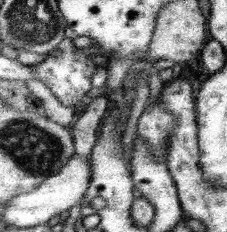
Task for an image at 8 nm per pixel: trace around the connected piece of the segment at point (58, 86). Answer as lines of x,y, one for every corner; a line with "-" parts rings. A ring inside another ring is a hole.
63,39
58,49
62,54
48,55
44,61
30,67
36,79
43,81
59,101
72,107
89,95
92,73
97,65
92,62
94,54
78,52
72,39

